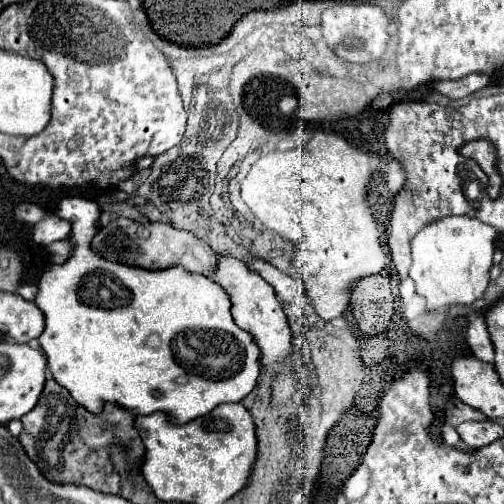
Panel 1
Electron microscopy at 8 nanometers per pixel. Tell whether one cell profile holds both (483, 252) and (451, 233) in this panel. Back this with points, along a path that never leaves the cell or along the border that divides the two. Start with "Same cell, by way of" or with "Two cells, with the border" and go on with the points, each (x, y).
Same cell, by way of (464, 244)

